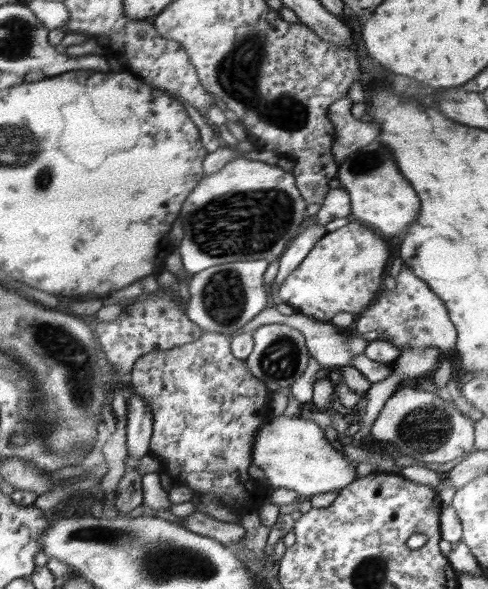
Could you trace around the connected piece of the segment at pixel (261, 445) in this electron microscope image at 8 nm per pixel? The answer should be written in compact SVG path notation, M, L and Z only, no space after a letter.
M286 415L274 416L268 423L262 425L257 431L253 450L251 453L251 464L258 465L267 475L270 489L288 489L299 495L306 495L308 499L313 495L325 494L328 491L340 491L356 481L357 464L345 458L345 453L334 449L324 436L324 430L315 422L306 417L290 417Z

